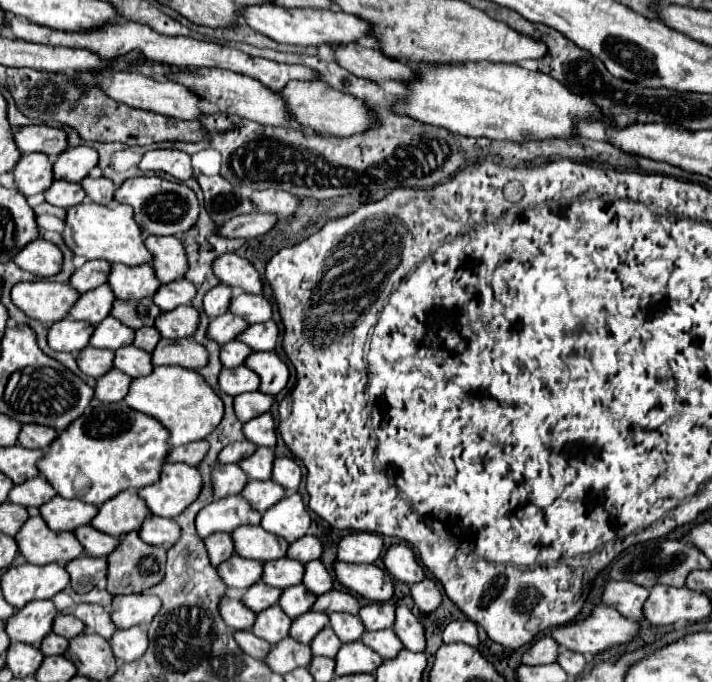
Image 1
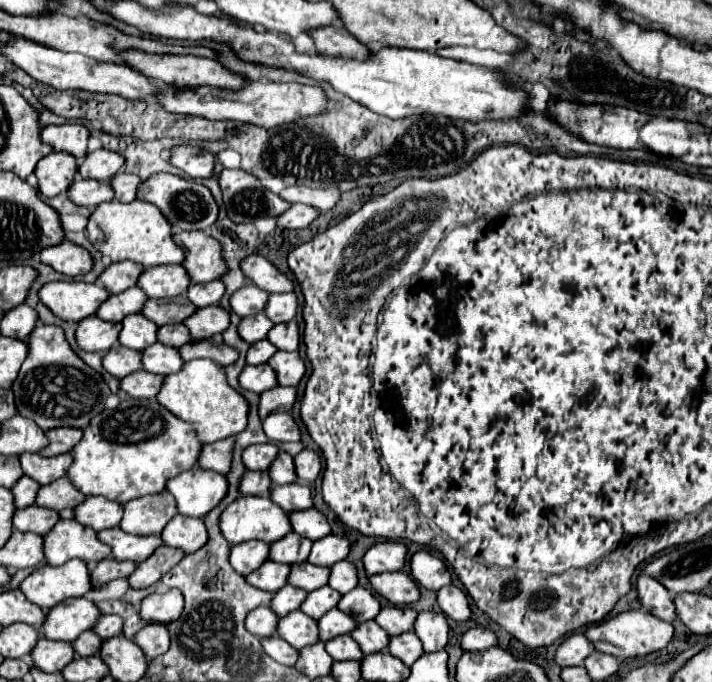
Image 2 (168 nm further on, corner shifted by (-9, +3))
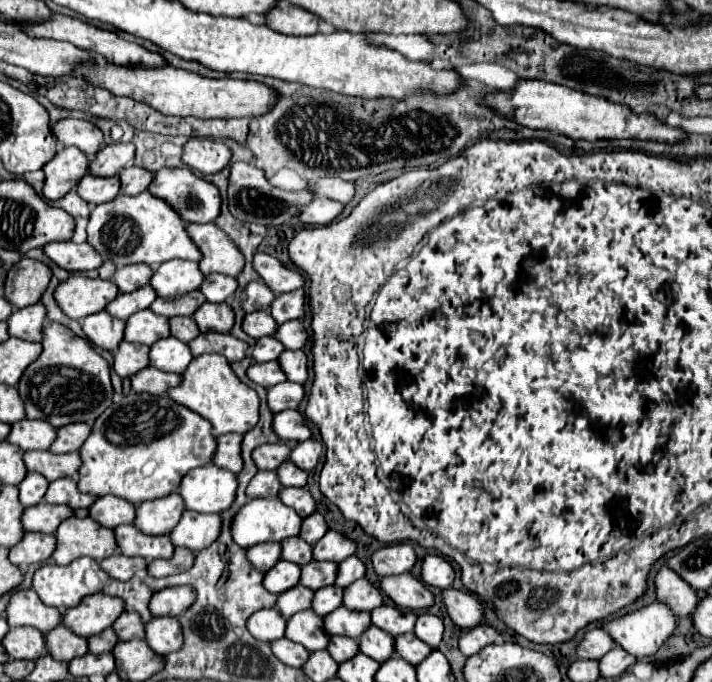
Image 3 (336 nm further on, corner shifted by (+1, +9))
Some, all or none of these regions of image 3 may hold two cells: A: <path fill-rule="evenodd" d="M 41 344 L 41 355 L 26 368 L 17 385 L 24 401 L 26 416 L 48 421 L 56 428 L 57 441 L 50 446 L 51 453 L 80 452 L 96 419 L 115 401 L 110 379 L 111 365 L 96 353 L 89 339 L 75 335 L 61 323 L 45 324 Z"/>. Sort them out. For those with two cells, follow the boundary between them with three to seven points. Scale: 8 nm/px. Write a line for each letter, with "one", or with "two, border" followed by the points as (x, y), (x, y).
A: two, border (92, 425), (83, 421), (70, 422), (57, 430)

